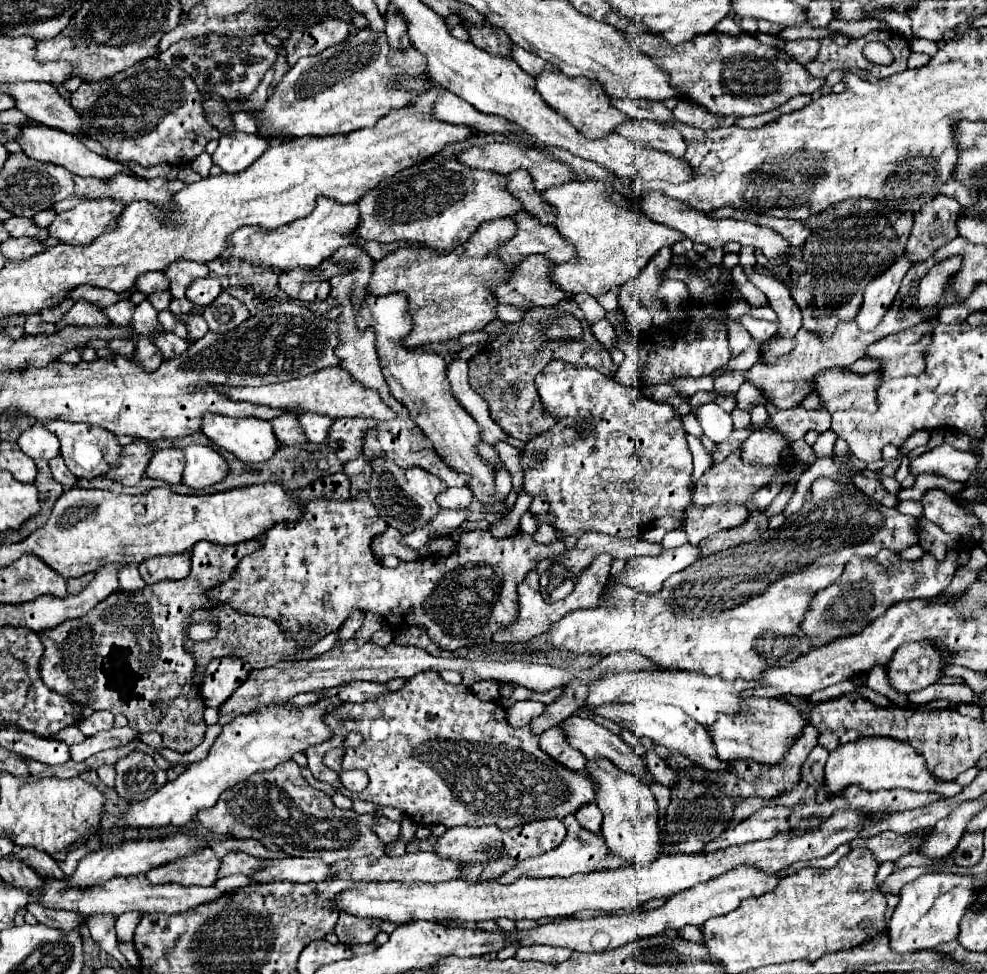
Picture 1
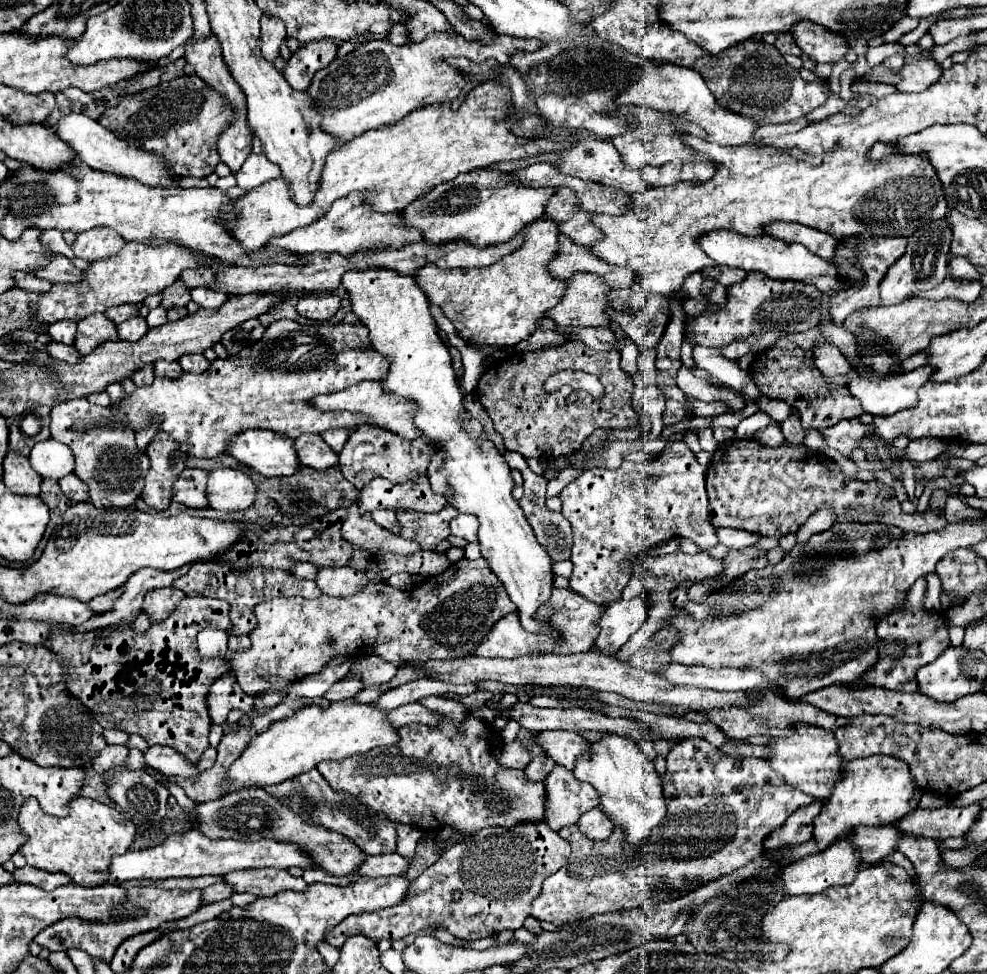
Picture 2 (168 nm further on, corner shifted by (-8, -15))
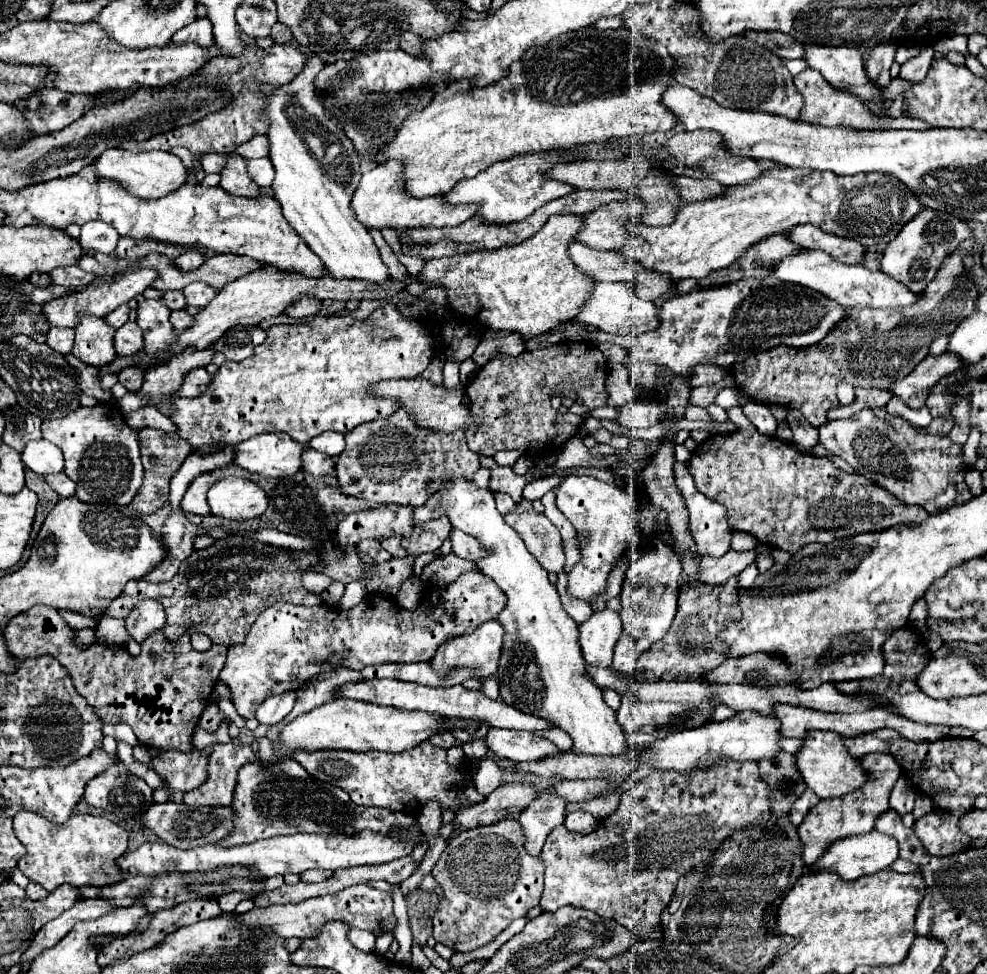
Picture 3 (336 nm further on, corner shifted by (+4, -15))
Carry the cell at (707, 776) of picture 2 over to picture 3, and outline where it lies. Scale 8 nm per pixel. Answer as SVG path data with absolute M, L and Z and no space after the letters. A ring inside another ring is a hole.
M725 761L717 767L709 767L709 771L693 771L691 777L673 771L653 771L629 789L629 799L621 799L617 811L601 821L597 831L577 835L565 825L559 825L547 837L541 855L545 865L541 909L557 911L563 905L589 909L639 933L643 941L659 941L663 937L661 913L669 905L677 881L695 867L703 867L711 851L715 851L727 835L751 825L763 827L769 821L769 809L769 787L761 781L757 763Z

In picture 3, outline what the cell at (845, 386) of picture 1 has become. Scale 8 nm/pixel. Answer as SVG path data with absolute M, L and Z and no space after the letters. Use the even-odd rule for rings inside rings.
M949 351L937 357L929 355L915 367L911 375L895 381L889 387L889 391L893 395L899 395L907 407L921 409L929 395L929 387L933 387L937 379L943 379L945 375L953 375L953 371L963 371L963 369L965 367L961 367L957 355L949 355Z

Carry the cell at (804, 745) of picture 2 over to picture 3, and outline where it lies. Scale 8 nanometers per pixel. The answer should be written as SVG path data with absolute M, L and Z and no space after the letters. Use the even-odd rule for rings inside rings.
M809 731L805 737L805 747L795 755L795 759L797 759L797 769L801 771L807 787L813 789L821 799L847 795L849 791L855 791L857 787L869 781L865 771L861 771L859 759L851 757L847 747L843 745L843 737L837 733Z

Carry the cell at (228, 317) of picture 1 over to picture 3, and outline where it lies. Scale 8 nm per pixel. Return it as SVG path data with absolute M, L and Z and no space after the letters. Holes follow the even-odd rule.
M257 325L253 327L233 327L229 329L217 343L213 343L215 351L221 351L231 361L243 361L253 355L255 347L265 341L265 331Z

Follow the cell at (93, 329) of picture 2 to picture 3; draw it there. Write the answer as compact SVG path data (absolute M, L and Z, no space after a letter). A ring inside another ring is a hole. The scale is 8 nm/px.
M87 315L75 327L75 345L71 353L85 365L103 367L109 359L117 357L113 347L115 331L117 329L109 327L101 317Z

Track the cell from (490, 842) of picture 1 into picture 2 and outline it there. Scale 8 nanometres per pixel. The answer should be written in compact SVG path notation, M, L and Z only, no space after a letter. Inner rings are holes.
M521 823L513 827L511 831L505 827L483 829L481 833L471 835L465 841L445 849L441 857L413 881L409 897L401 905L387 907L383 911L373 911L373 913L349 915L345 921L341 921L335 929L329 931L327 941L335 947L341 947L347 937L357 935L357 933L369 937L375 943L379 943L381 939L395 941L395 939L403 939L409 933L423 931L427 927L431 929L443 927L455 937L461 937L467 941L483 939L483 937L501 933L503 929L515 931L531 915L531 899L539 895L543 879L559 871L567 863L569 855L571 855L569 843L557 831L553 831L547 823ZM455 891L461 893L461 899L453 899Z

